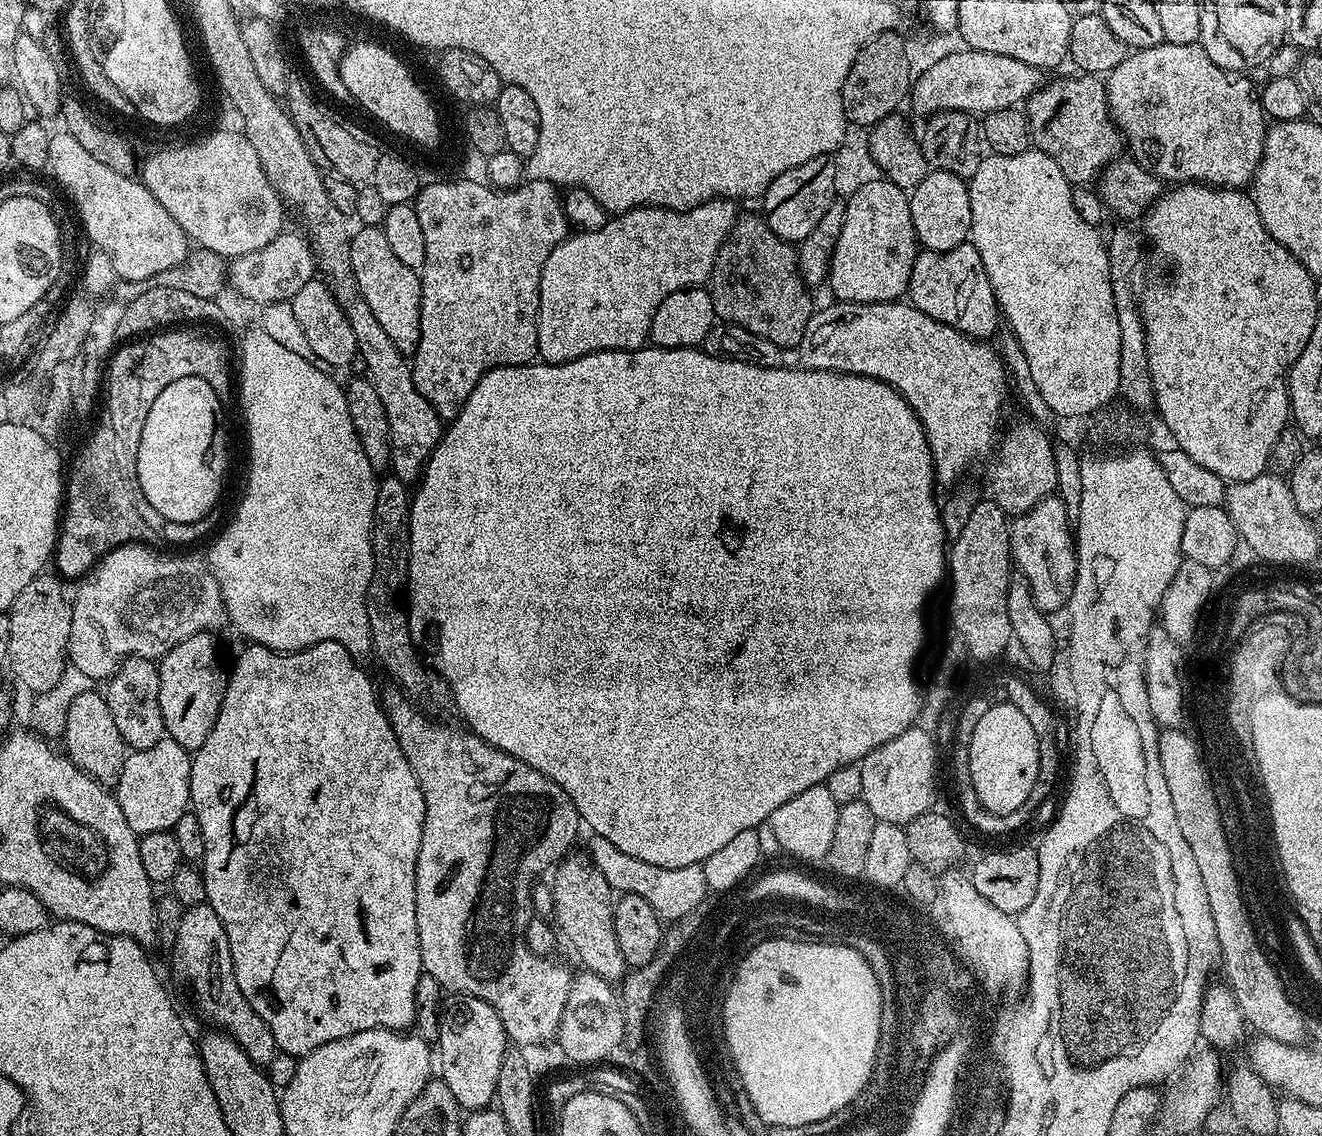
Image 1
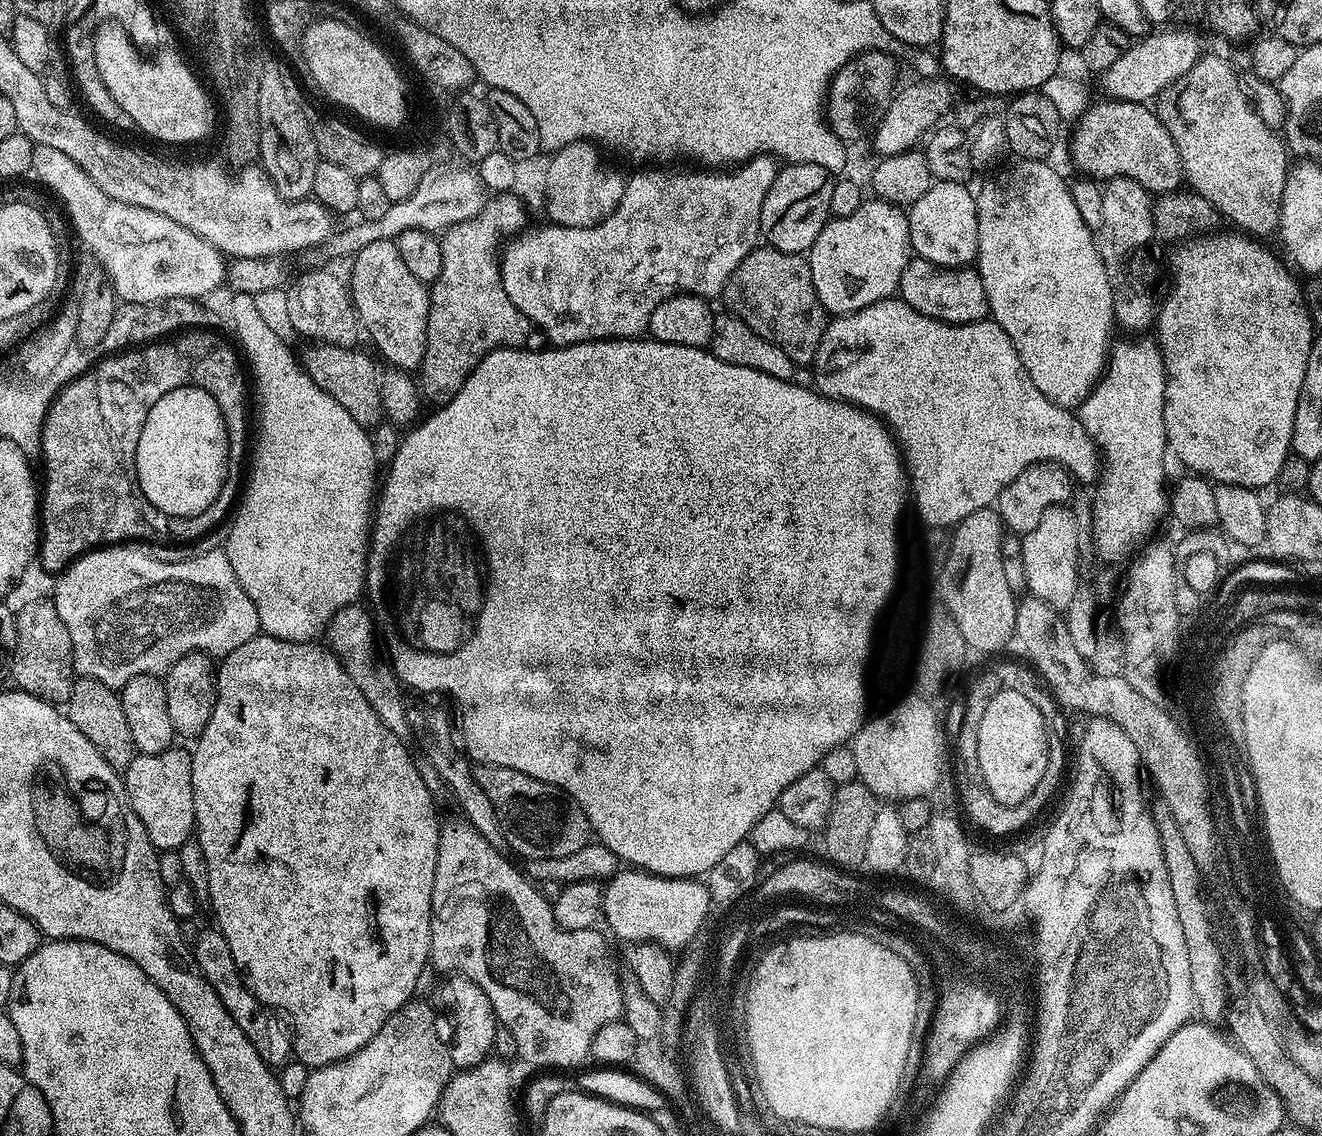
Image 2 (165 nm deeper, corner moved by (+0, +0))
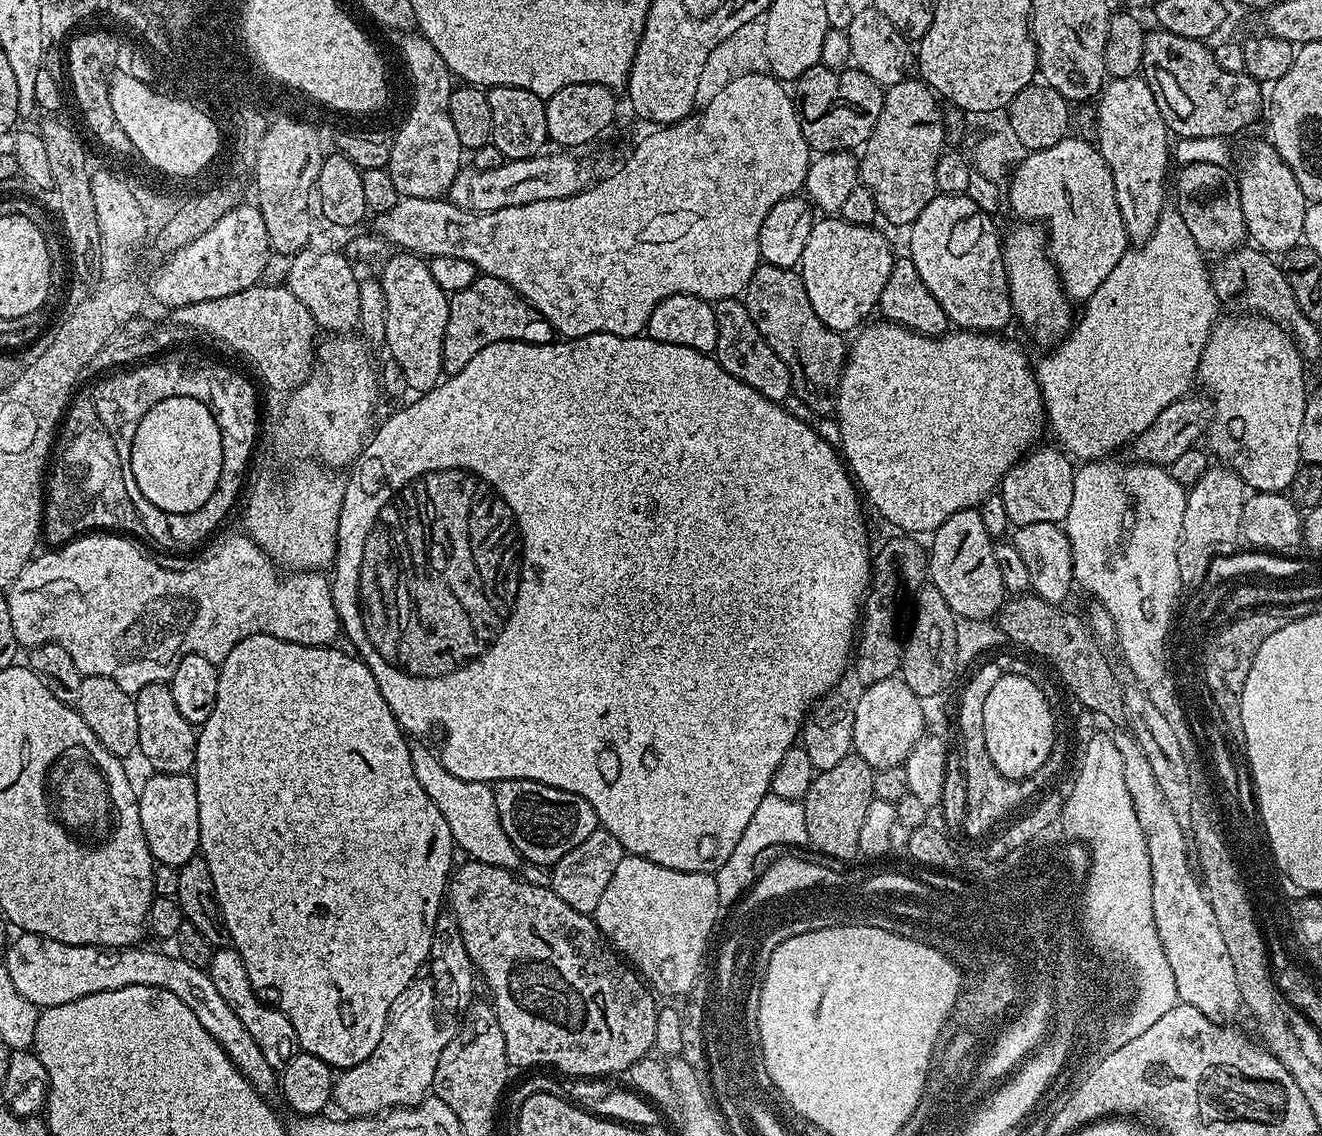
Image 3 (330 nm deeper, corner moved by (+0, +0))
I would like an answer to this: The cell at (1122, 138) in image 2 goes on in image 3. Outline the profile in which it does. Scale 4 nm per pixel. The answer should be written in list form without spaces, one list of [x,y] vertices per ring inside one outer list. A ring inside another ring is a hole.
[[[1198,162],[1186,164],[1179,169],[1180,181],[1176,184],[1176,192],[1180,195],[1178,207],[1182,214],[1182,222],[1186,222],[1186,230],[1190,230],[1190,238],[1205,254],[1227,254],[1235,252],[1245,243],[1248,231],[1246,218],[1242,218],[1242,200],[1236,185],[1237,177],[1228,173],[1223,164]]]

